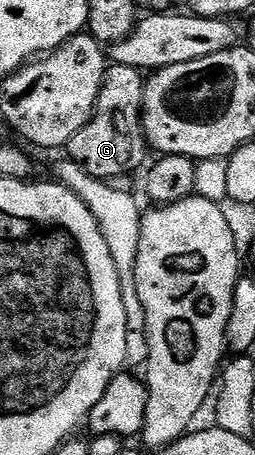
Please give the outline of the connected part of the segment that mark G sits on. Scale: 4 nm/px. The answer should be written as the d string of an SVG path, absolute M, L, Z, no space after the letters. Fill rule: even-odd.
M110 66L105 73L105 79L101 82L101 88L97 90L97 101L93 105L93 114L89 116L87 125L71 137L71 141L64 147L63 151L68 162L79 166L92 178L106 181L117 181L120 175L133 171L141 162L144 164L147 144L141 130L141 94L145 88L146 76L136 71L133 67Z

